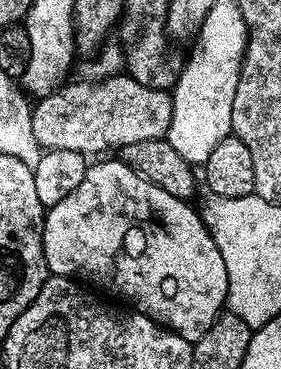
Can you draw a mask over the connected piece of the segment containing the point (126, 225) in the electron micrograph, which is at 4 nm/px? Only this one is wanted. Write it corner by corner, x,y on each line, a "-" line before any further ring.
108,159
97,160
100,161
97,165
95,163
89,164
82,183
78,183
78,187
74,187
74,191
70,191
70,195
66,195
66,199
62,199
62,203
51,206
47,210
44,219
44,258
48,264
49,274
57,277
79,279
89,286
97,285
97,287
92,287
97,290
105,289
109,293
109,295
107,294
109,298
121,297
124,300
121,302
127,303
135,312
146,314
156,324
172,330
182,339
193,343
198,339
202,339
202,335
206,335
206,331
210,331
210,327
216,322
216,318
220,316
228,300
226,263
222,263
222,251
218,251
218,247
212,238
212,232
204,226
204,220
202,220
195,208
191,209
193,206
189,202
170,195
170,191
162,191
162,187
158,187
154,183
147,181
142,175
138,175
125,161
119,159
113,159
113,161
104,160

